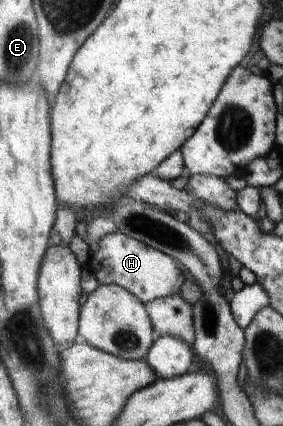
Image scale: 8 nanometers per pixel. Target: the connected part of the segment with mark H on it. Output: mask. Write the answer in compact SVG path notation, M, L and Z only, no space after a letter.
M119 232L108 233L99 239L98 250L90 254L87 267L100 285L123 287L143 305L167 296L177 296L185 282L174 258Z

